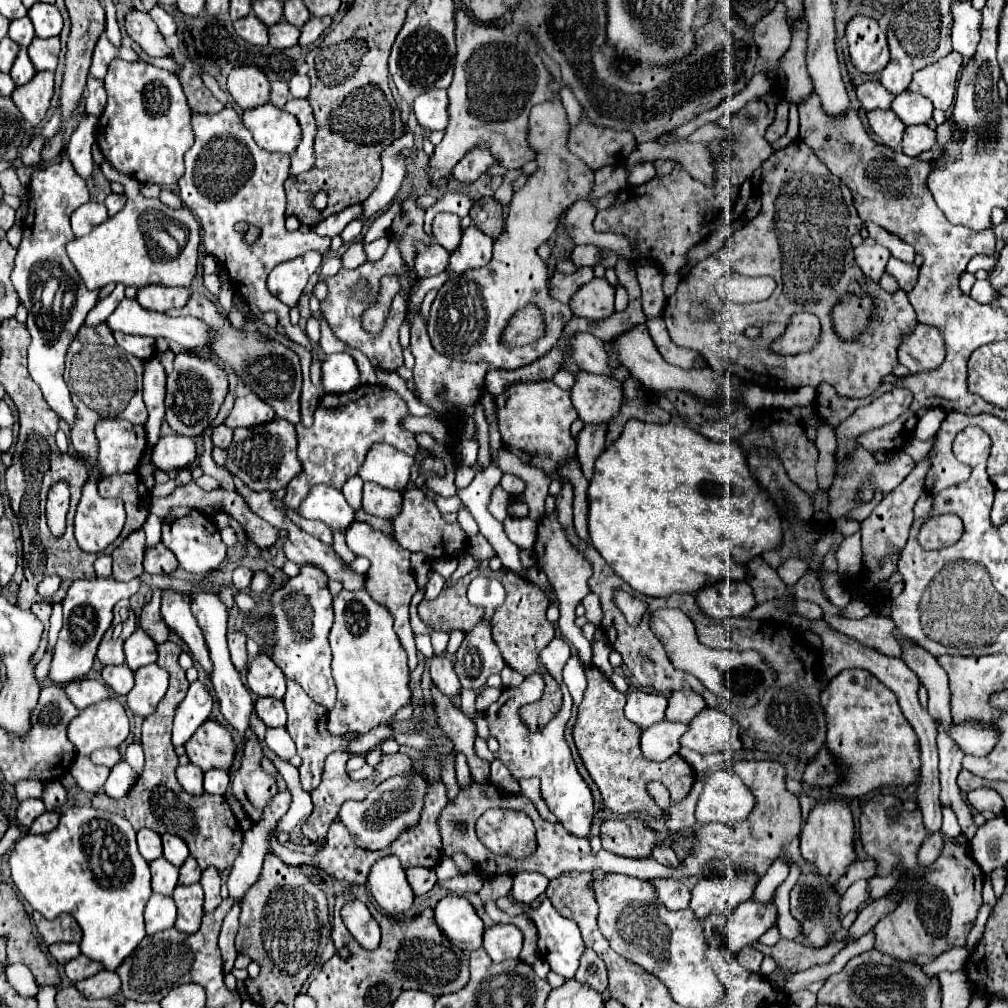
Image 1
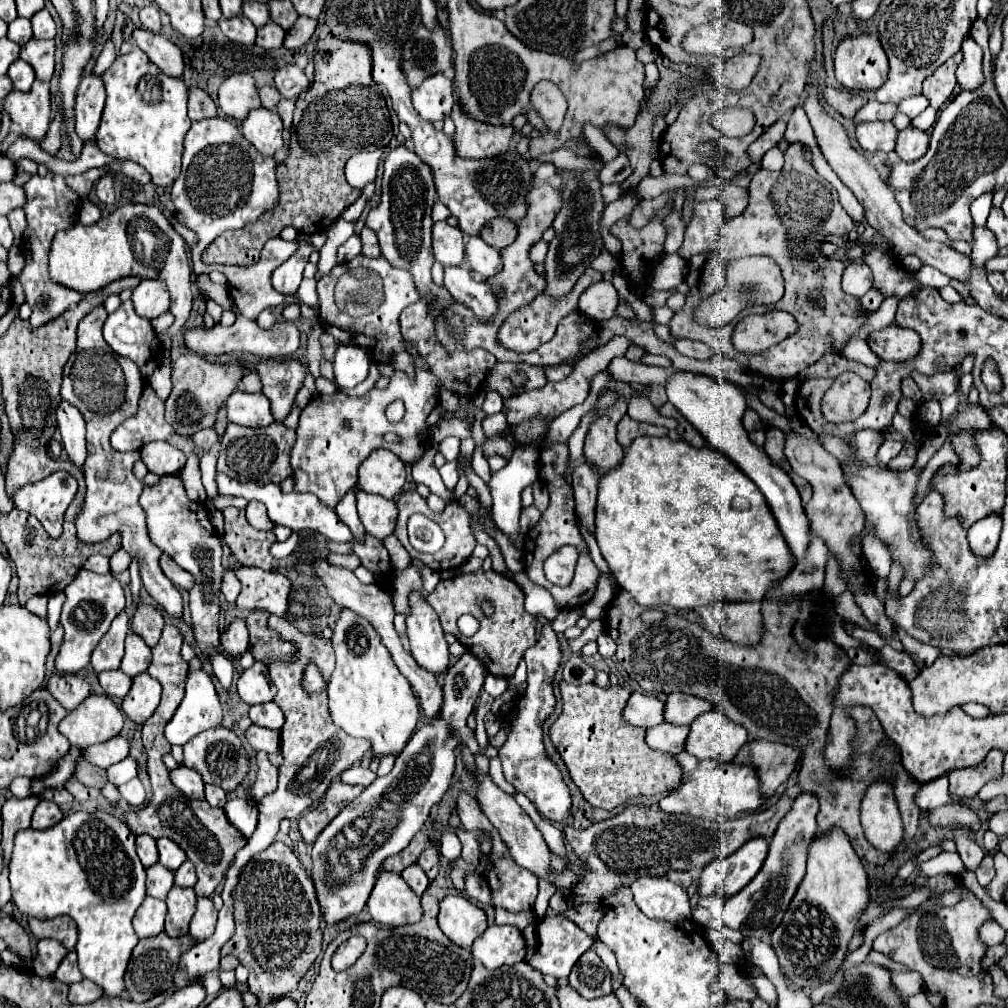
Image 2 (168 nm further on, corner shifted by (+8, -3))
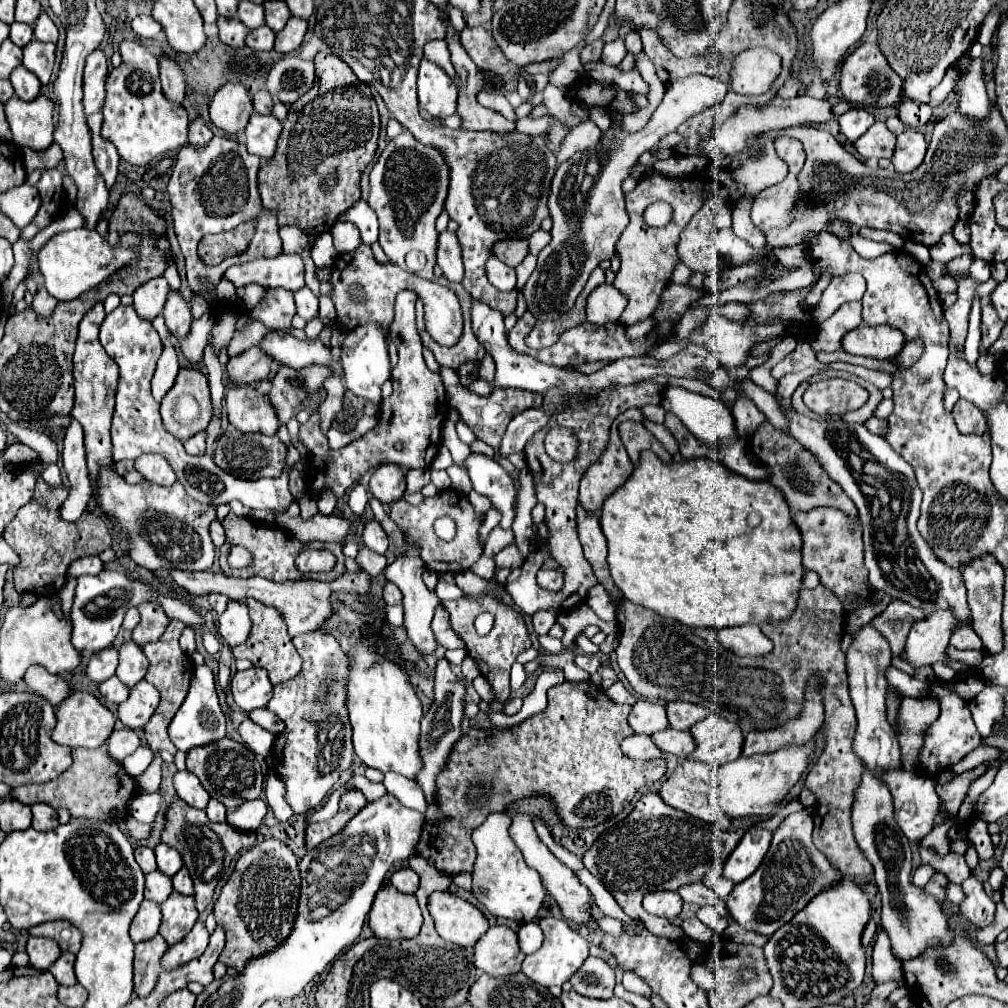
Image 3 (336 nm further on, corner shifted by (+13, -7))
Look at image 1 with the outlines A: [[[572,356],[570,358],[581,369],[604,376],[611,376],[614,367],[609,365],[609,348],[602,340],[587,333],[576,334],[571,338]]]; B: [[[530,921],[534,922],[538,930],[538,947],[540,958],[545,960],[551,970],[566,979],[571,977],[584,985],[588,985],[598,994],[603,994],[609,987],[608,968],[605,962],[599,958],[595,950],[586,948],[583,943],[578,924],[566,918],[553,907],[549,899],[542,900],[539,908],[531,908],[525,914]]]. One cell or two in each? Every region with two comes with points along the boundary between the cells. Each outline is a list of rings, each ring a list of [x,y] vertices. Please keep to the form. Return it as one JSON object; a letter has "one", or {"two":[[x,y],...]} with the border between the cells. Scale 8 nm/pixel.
{"A":"one","B":{"two":[[586,948],[580,955],[578,966],[572,977]]}}

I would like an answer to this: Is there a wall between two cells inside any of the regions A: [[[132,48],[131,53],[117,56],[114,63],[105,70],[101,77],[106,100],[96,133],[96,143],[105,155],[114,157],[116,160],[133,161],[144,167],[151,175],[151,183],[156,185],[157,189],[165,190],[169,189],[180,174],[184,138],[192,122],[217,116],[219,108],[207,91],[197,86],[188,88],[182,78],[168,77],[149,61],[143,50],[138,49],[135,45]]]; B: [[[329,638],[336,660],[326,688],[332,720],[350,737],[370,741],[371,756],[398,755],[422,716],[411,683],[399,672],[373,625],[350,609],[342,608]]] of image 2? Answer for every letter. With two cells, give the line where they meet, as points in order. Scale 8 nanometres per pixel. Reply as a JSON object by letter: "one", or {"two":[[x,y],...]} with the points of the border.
{"A":{"two":[[188,88],[187,115],[192,121]]},"B":"one"}

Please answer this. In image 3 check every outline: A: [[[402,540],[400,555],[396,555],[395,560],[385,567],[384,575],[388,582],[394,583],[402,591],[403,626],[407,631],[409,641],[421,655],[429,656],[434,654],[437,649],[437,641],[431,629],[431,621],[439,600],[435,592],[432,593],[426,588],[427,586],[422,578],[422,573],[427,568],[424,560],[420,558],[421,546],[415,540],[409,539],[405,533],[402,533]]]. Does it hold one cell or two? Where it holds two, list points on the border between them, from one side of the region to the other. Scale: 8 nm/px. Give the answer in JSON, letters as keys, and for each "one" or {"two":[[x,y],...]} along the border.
{"A":"one"}

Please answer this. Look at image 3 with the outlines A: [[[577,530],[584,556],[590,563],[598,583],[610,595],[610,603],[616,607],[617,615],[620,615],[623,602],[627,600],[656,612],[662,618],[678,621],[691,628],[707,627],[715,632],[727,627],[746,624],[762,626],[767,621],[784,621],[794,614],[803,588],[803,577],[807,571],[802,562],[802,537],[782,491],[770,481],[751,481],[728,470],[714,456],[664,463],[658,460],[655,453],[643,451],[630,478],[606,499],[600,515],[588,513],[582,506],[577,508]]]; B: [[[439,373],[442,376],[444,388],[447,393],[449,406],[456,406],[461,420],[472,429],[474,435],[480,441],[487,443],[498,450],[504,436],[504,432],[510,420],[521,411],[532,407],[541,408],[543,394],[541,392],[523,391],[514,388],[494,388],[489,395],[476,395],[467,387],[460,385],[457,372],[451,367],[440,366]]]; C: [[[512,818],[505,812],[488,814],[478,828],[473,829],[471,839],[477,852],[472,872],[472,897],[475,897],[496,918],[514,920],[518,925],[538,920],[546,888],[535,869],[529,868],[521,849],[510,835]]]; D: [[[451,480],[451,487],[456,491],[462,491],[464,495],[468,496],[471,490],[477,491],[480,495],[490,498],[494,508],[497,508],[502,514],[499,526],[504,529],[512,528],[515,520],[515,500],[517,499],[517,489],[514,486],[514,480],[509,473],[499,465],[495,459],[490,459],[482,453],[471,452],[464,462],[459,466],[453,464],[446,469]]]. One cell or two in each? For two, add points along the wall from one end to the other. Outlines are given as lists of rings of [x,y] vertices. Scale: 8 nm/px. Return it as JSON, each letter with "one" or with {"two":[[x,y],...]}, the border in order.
{"A":{"two":[[599,515],[598,522],[606,541],[608,570],[613,582],[625,599]]},"B":"one","C":"one","D":{"two":[[459,467],[463,467],[467,472],[473,489]]}}

